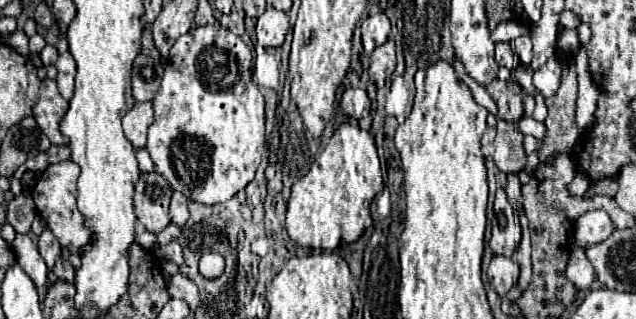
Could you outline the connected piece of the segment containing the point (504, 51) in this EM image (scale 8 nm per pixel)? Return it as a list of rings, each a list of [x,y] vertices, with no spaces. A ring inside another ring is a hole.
[[[508,42],[496,44],[496,62],[498,62],[500,66],[506,66],[508,70],[514,70],[514,68],[520,64],[518,56],[512,52],[512,48],[510,48]]]

